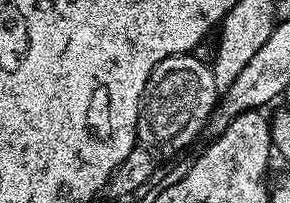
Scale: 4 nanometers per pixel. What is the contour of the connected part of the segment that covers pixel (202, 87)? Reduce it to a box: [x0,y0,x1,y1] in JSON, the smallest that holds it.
[137,54,219,150]

